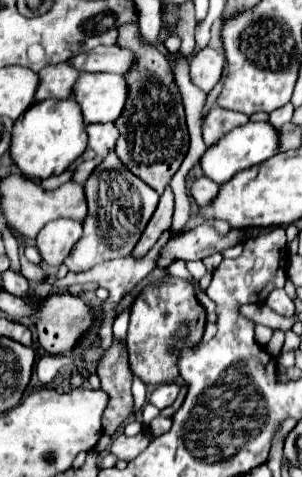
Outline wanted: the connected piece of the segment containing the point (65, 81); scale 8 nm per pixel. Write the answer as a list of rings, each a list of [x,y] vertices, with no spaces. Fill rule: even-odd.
[[[66,62],[56,64],[56,66],[44,66],[44,70],[38,72],[40,86],[36,88],[36,100],[46,100],[46,98],[66,100],[66,98],[70,98],[72,86],[78,76],[80,76],[80,72],[70,68]]]

